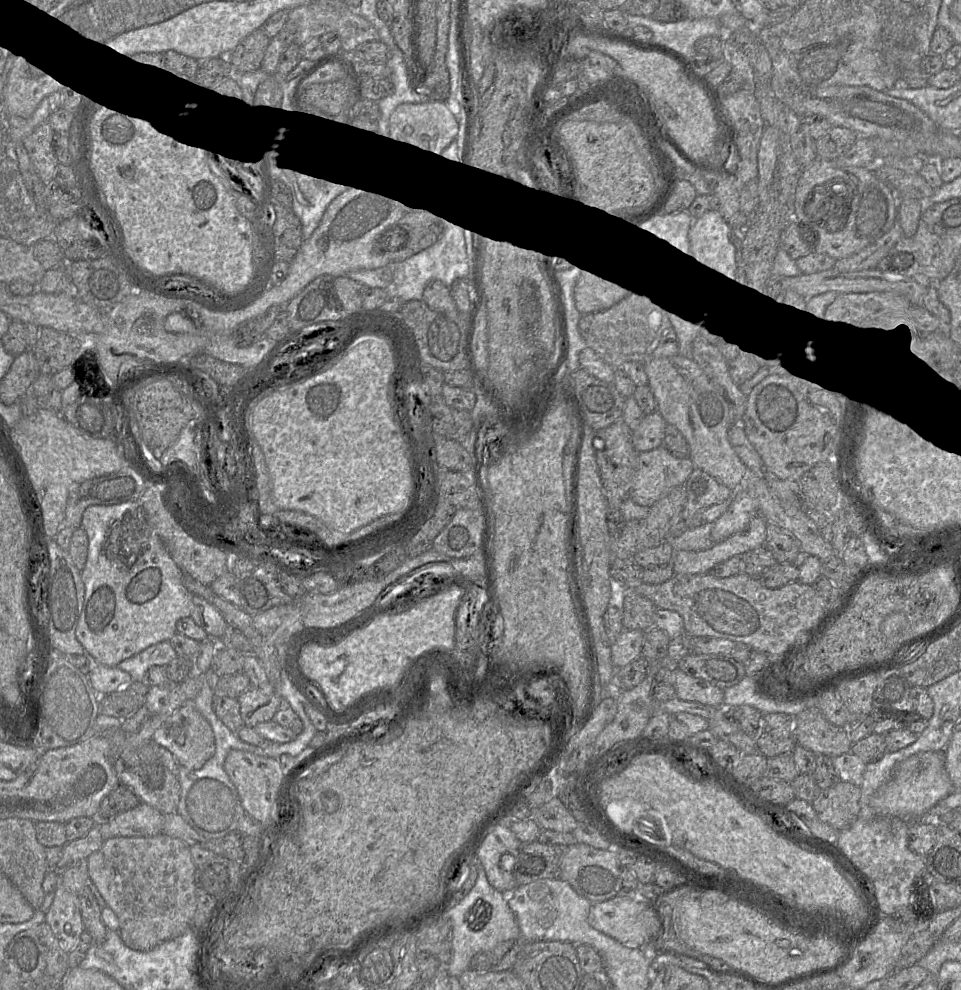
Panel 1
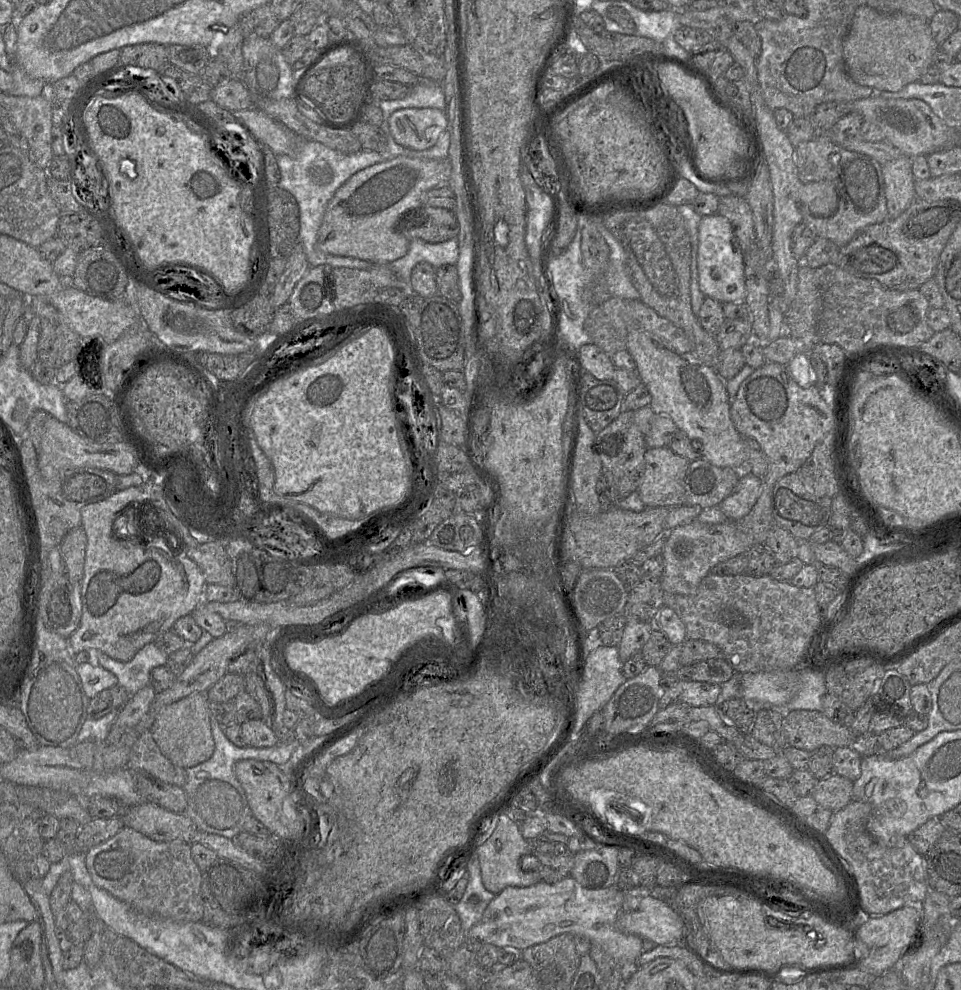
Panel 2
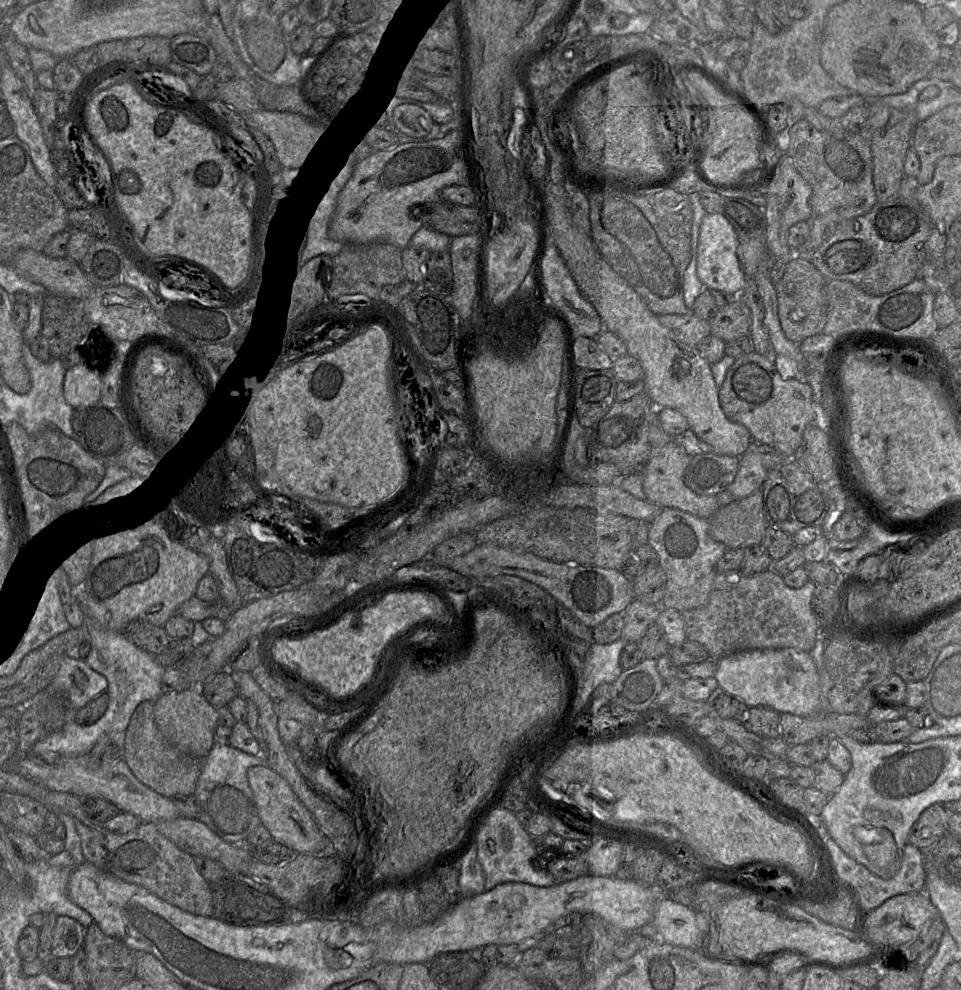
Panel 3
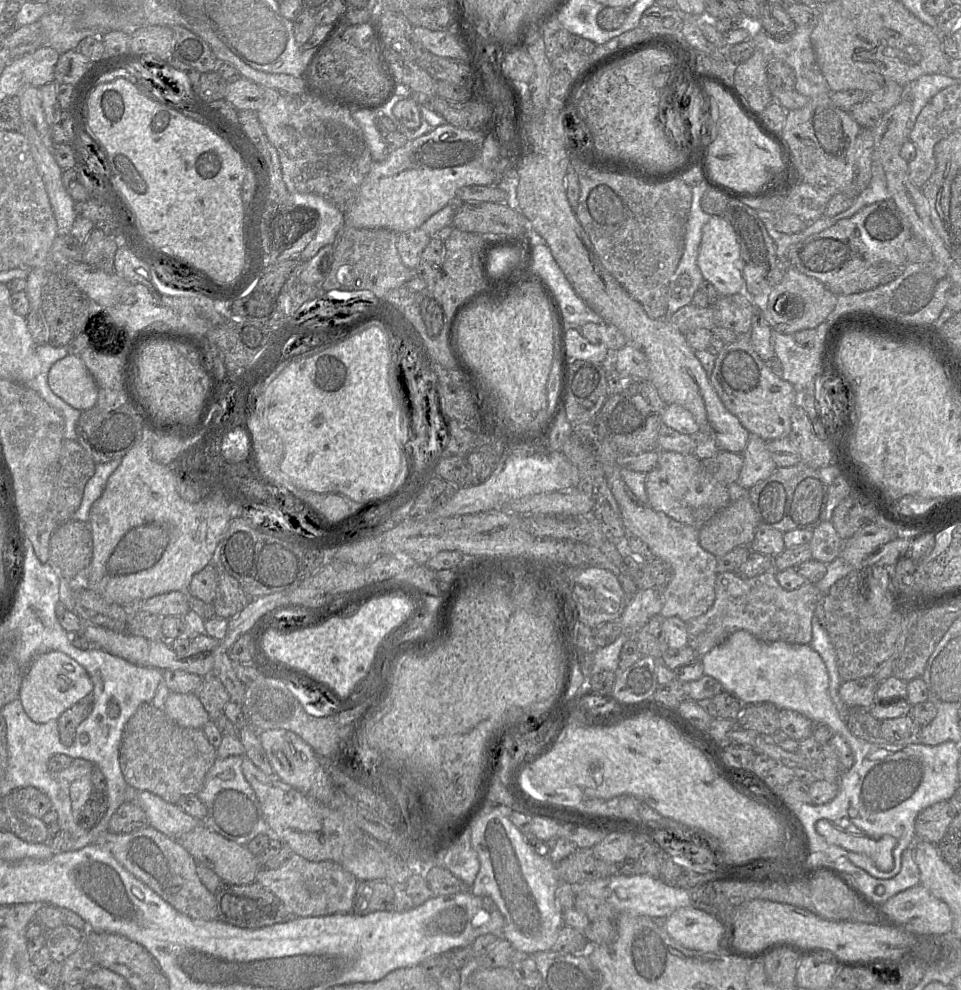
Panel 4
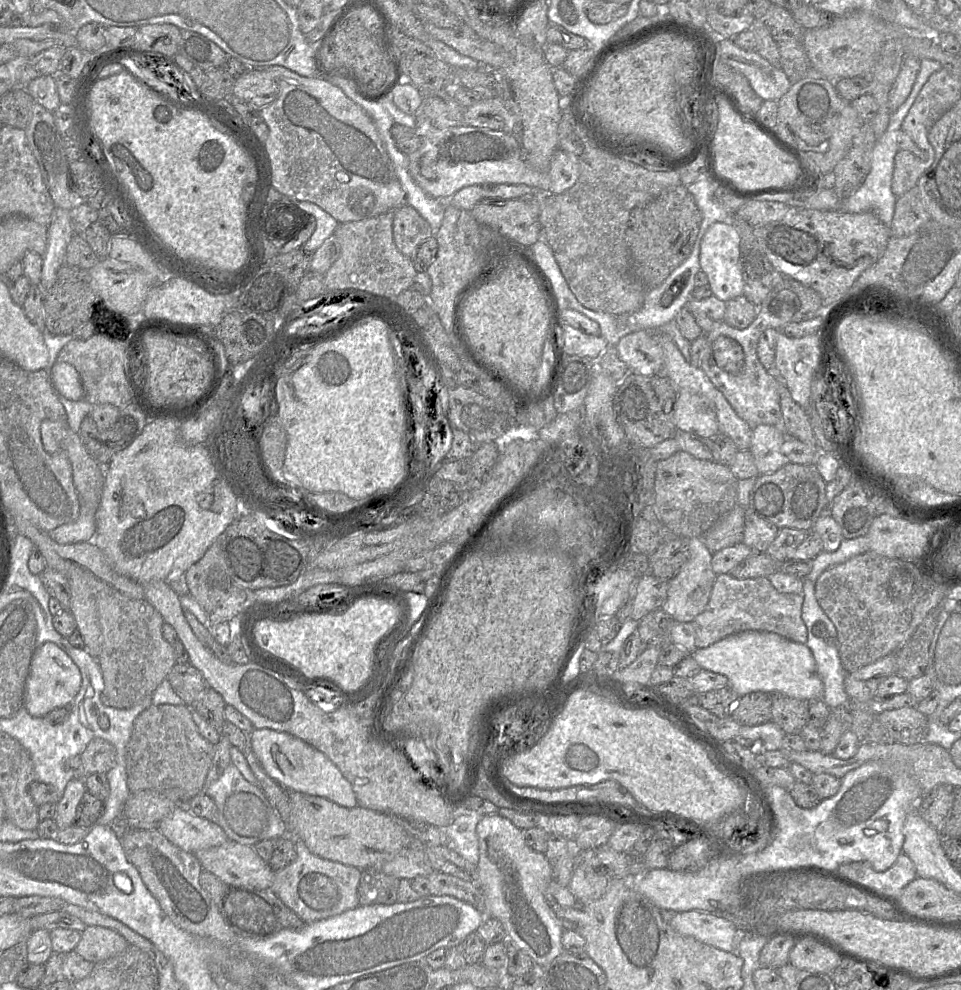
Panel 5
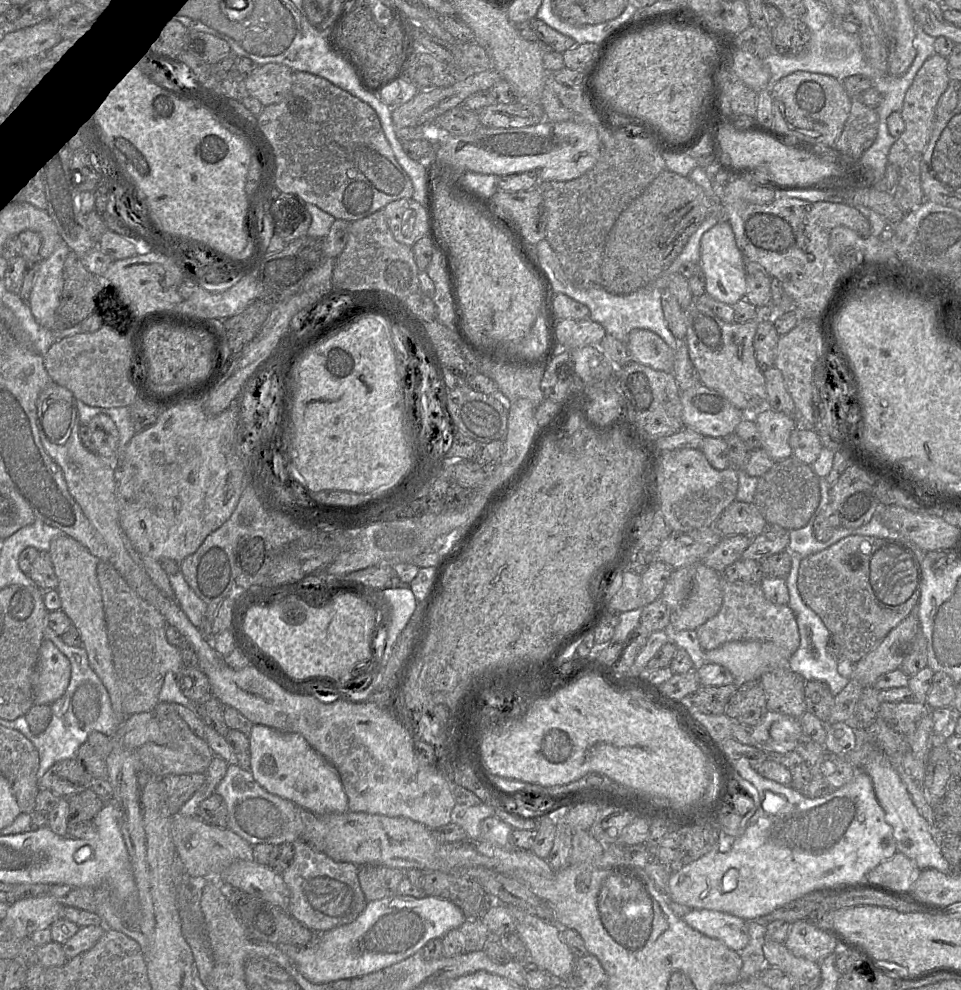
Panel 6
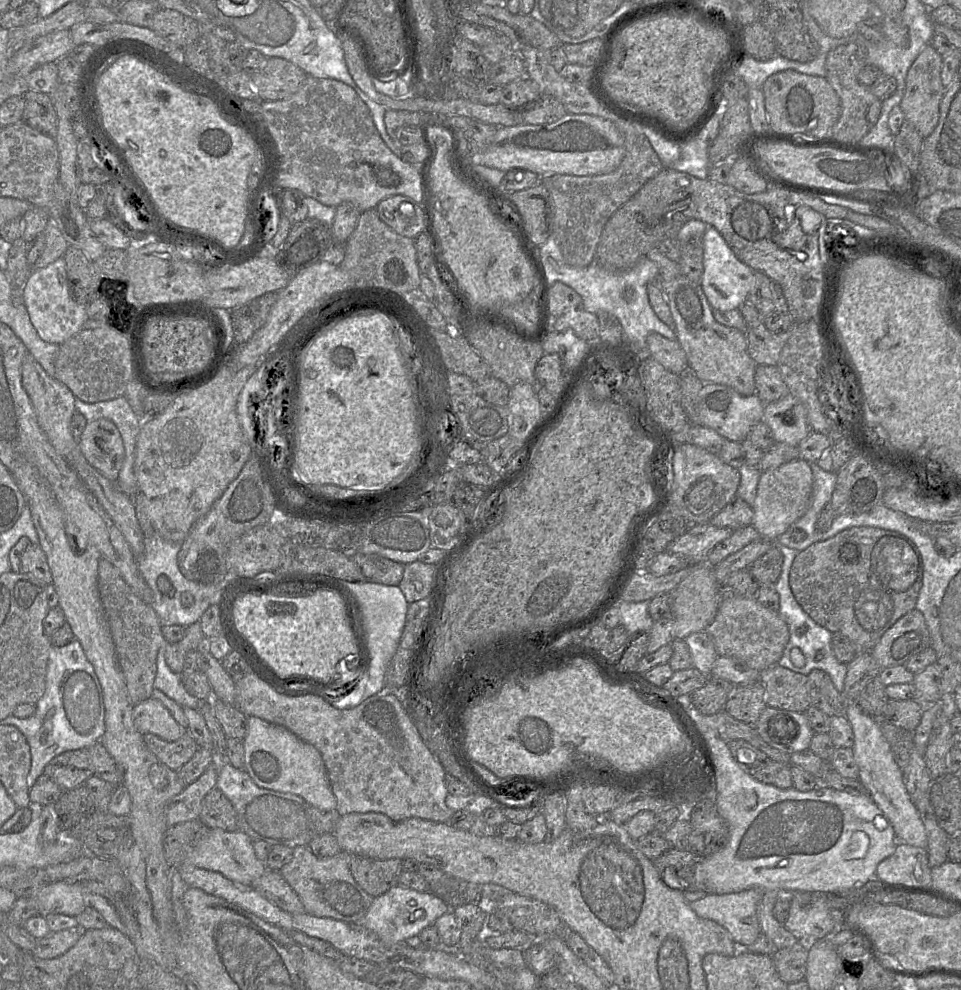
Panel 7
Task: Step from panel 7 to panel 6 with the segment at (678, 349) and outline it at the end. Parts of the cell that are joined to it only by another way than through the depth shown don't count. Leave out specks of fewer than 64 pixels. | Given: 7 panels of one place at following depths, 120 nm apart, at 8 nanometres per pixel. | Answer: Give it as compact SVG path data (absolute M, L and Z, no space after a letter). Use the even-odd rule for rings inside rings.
M633 329L626 343L630 359L659 371L672 372L675 351L657 334Z

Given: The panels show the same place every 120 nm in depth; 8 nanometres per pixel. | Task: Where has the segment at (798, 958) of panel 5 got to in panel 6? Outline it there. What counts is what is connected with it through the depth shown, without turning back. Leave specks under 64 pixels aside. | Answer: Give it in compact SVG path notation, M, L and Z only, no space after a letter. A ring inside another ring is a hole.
M802 919L791 923L785 946L797 957L820 962L838 951L833 937L807 924Z

